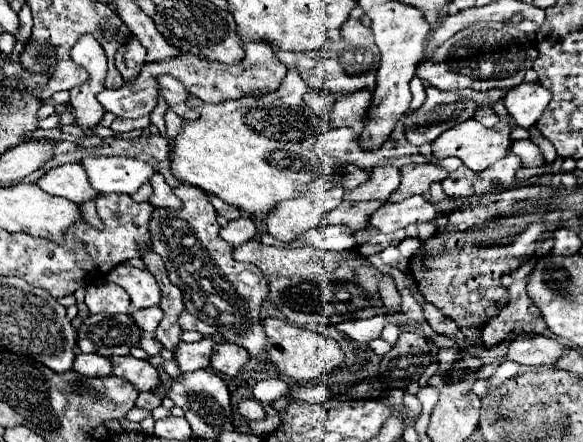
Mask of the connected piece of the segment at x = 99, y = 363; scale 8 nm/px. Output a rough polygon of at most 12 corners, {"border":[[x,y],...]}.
{"border":[[78,354],[72,370],[110,376],[112,364],[98,354]]}

